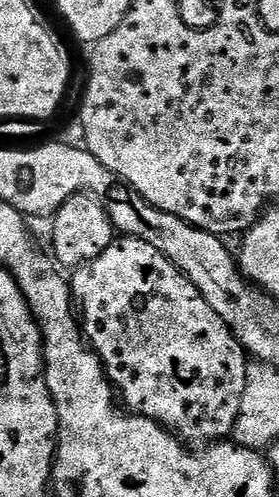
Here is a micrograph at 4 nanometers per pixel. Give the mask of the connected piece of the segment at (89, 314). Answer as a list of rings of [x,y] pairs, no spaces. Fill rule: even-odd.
[[[131,235],[115,238],[109,245],[109,249],[105,249],[105,253],[101,253],[101,257],[93,257],[93,261],[82,263],[80,267],[74,268],[72,275],[75,276],[70,276],[69,279],[71,297],[77,308],[77,318],[81,324],[83,337],[87,340],[91,350],[99,356],[99,360],[103,362],[107,377],[111,380],[114,390],[121,396],[122,402],[134,414],[144,415],[147,419],[163,424],[168,431],[188,444],[210,445],[216,441],[226,440],[230,436],[231,430],[235,428],[237,413],[241,411],[241,397],[245,397],[249,356],[237,341],[235,334],[229,329],[229,325],[225,325],[225,321],[221,321],[221,317],[217,317],[217,313],[213,313],[213,309],[209,309],[209,301],[205,301],[205,297],[201,297],[199,290],[164,255],[157,253],[157,249],[153,249],[153,245],[148,245],[146,241],[135,239]]]

